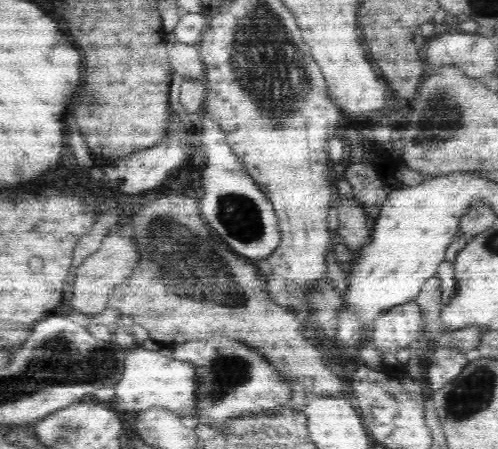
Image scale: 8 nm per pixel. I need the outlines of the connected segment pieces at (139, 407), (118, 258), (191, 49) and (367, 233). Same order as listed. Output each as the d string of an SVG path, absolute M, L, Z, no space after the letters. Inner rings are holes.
M140 345L134 350L128 350L127 354L128 356L124 360L124 372L122 372L118 384L114 386L115 396L113 399L117 402L114 408L132 410L135 413L149 408L160 407L171 410L176 416L196 416L198 414L198 397L196 397L198 383L196 383L196 368L194 368L194 364L164 358L158 352L140 348Z
M115 228L106 234L100 250L85 258L80 266L76 267L74 290L72 290L70 301L61 302L59 308L56 308L51 314L70 316L71 311L78 311L85 315L97 315L107 310L113 288L122 284L134 272L134 268L138 266L138 260L140 260L136 244L130 240L130 232L126 228ZM120 230L124 230L124 232L120 232Z
M166 32L166 45L175 73L184 75L188 80L206 81L207 76L198 46L179 42L172 32Z
M353 197L337 198L336 209L339 226L337 233L343 243L352 252L370 242L372 230L365 210L355 202Z

